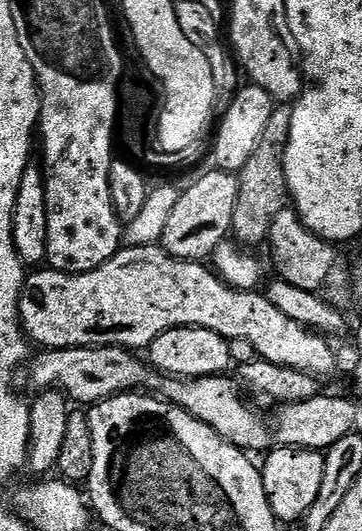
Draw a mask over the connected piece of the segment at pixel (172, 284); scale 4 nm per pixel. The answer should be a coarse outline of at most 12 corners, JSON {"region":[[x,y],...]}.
{"region":[[161,245],[38,269],[18,299],[42,349],[149,348],[203,327],[330,375],[331,340]]}

